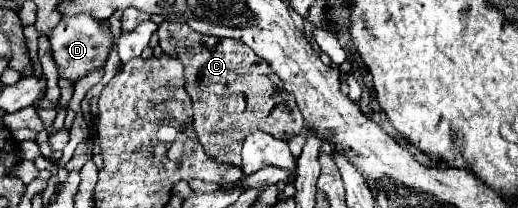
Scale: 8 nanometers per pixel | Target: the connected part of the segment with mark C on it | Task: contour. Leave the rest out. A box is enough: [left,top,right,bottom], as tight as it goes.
[158,21,304,167]

